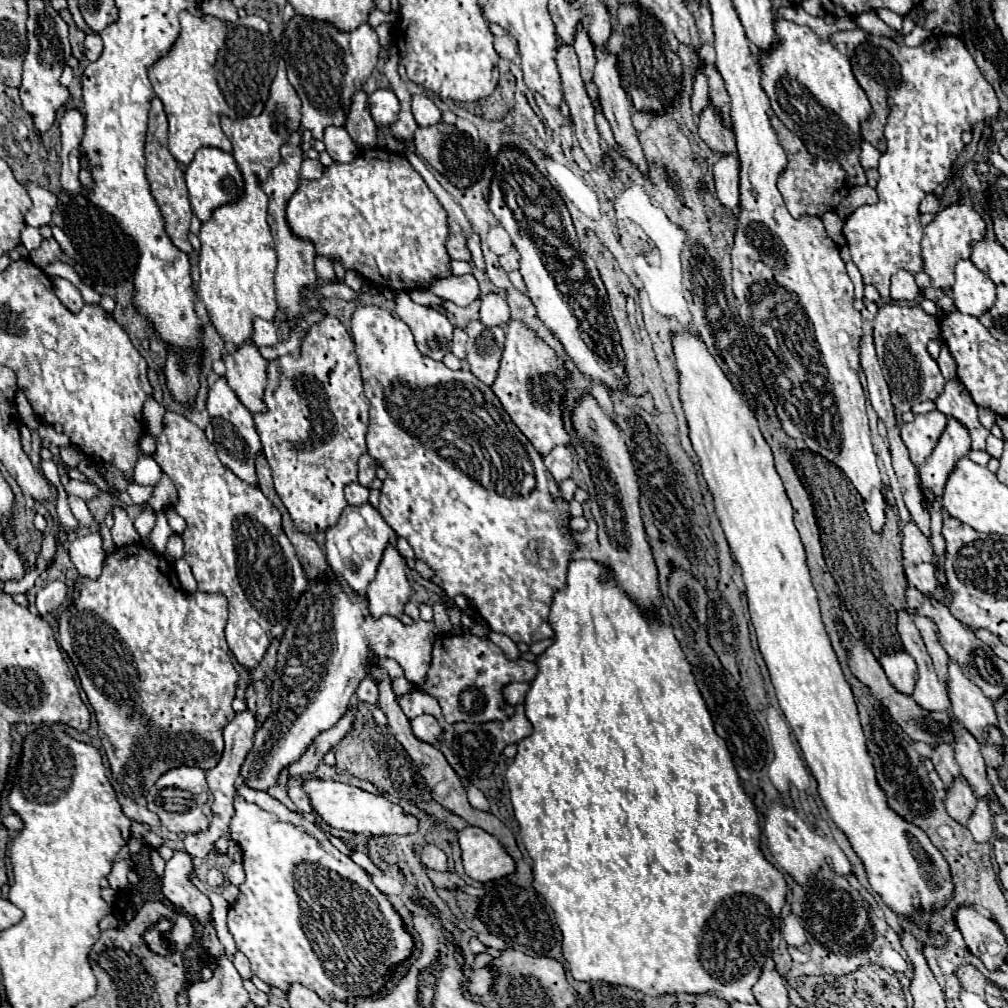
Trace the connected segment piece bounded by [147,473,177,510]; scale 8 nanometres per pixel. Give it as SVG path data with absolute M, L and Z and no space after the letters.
M163 473L163 484L159 480L159 484L155 486L155 492L151 496L151 500L147 502L153 510L163 510L163 508L169 508L177 502L177 490L173 481L169 478L168 475Z

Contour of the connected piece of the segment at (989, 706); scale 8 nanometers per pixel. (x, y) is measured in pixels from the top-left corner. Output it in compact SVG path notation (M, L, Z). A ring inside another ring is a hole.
M949 662L949 698L955 720L967 728L979 744L983 744L989 728L997 726L997 714L993 702L981 692L981 688L963 676L957 662Z

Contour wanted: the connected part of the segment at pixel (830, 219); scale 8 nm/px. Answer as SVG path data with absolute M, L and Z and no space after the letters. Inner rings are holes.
M825 212L825 214L823 214L823 224L825 224L827 234L835 240L835 244L837 244L837 246L845 246L845 236L843 236L843 232L841 232L843 220L841 220L835 212Z

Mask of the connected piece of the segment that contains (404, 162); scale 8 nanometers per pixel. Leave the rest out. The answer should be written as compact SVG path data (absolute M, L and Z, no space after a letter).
M383 148L363 150L355 162L325 168L319 180L301 180L299 190L293 194L287 206L287 220L291 230L311 240L317 246L317 254L337 258L347 270L359 272L369 282L391 290L415 290L429 288L435 280L451 276L451 258L445 250L449 238L447 212L425 180L413 170L405 156Z

